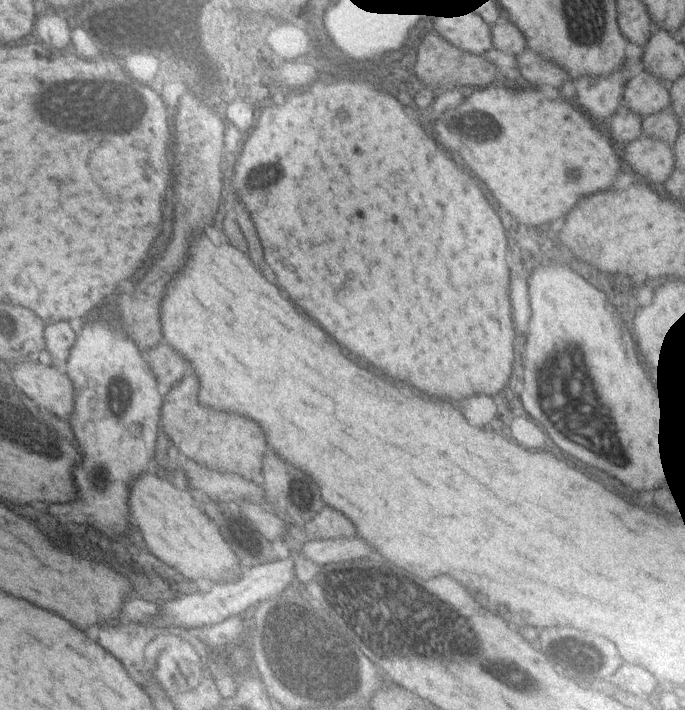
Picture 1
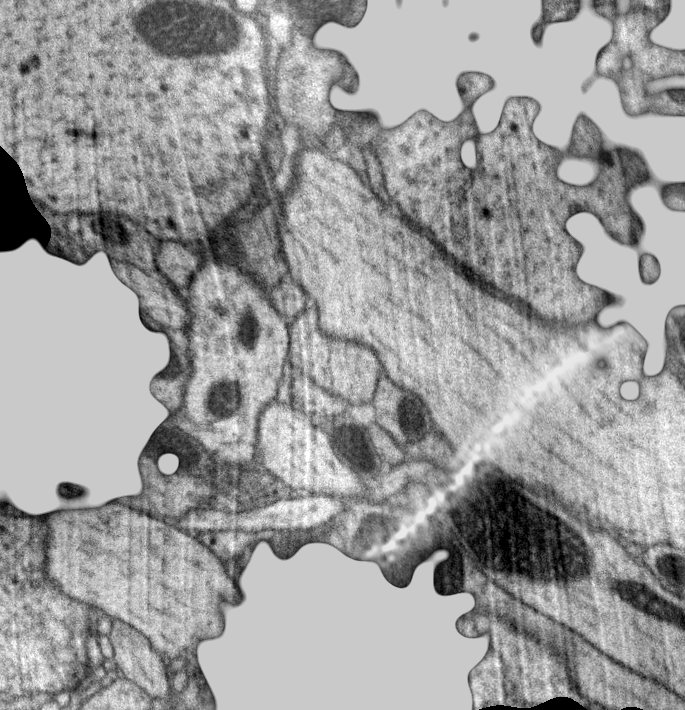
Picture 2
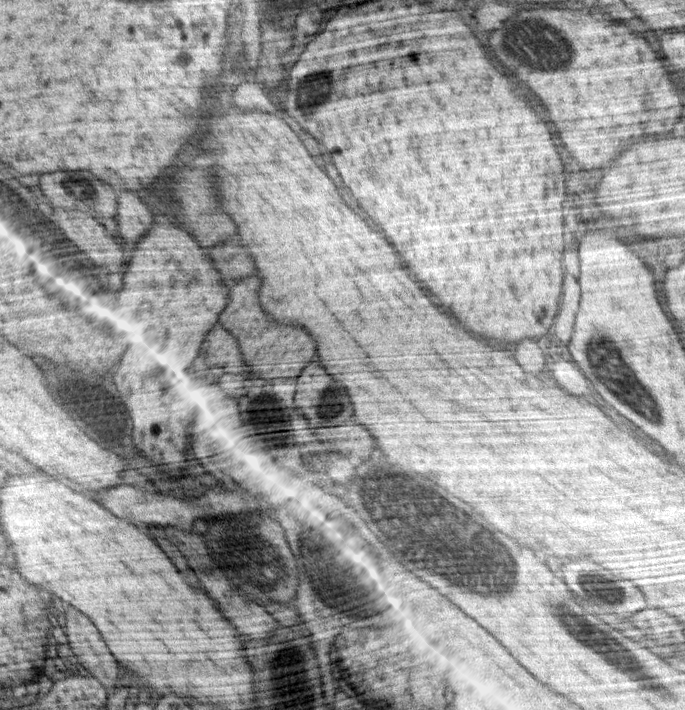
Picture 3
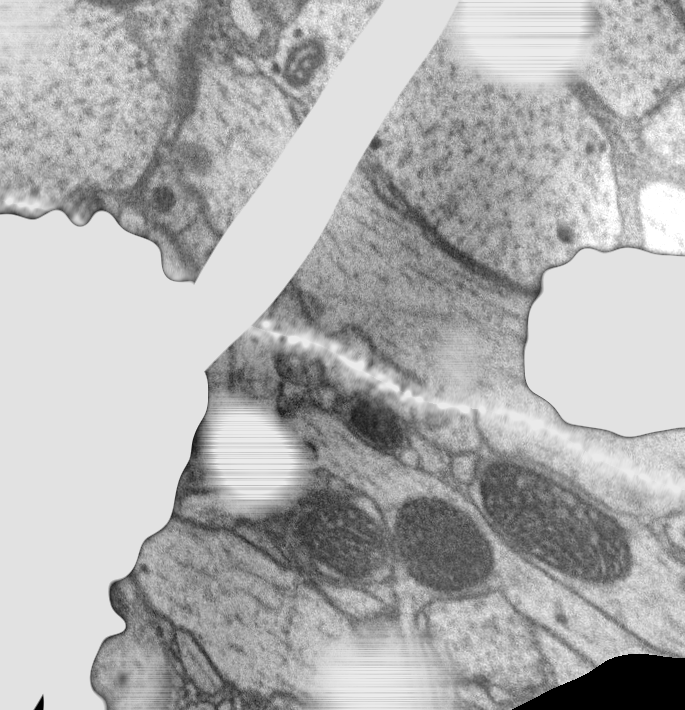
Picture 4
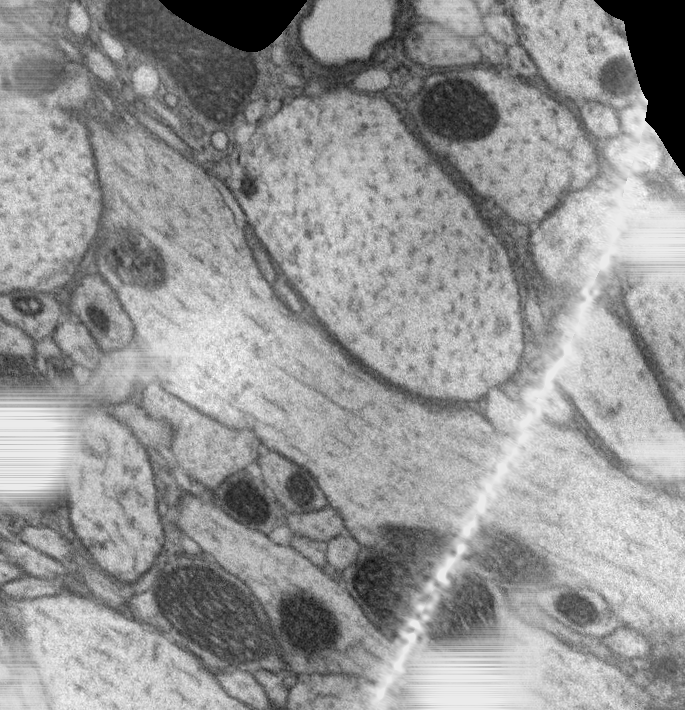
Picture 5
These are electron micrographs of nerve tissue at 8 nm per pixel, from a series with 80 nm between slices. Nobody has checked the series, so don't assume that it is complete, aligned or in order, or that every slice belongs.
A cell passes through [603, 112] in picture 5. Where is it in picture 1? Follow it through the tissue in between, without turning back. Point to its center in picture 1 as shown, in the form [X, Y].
[600, 97]

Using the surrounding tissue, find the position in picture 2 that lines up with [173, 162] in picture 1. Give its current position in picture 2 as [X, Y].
[278, 85]

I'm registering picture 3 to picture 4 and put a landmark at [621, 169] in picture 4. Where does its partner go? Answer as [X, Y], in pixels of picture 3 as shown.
[569, 229]

